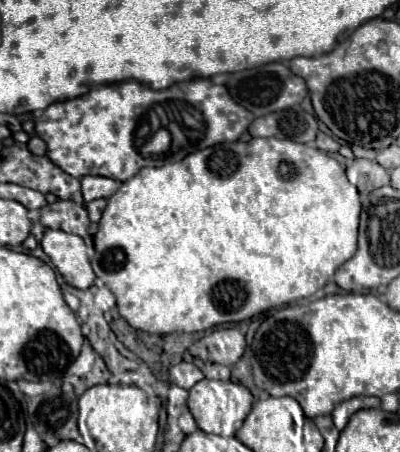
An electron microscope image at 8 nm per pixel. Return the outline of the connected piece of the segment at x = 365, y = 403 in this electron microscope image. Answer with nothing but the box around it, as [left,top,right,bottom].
[332,395,380,431]

